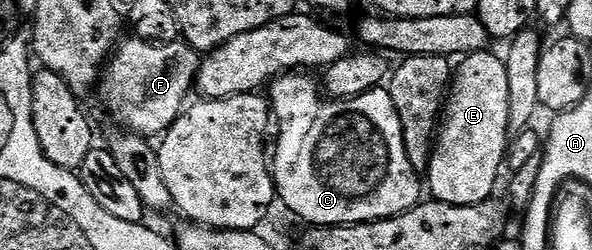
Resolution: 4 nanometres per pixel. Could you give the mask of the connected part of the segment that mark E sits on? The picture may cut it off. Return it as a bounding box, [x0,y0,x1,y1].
[425,51,509,205]

